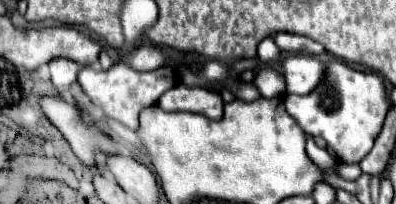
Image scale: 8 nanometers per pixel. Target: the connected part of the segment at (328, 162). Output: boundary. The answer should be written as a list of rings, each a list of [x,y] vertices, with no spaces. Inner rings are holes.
[[[306,135],[306,151],[308,151],[308,157],[318,165],[318,167],[324,167],[324,169],[332,169],[332,165],[336,163],[336,159],[324,159],[326,157],[326,151],[322,151],[314,139],[310,135]]]

